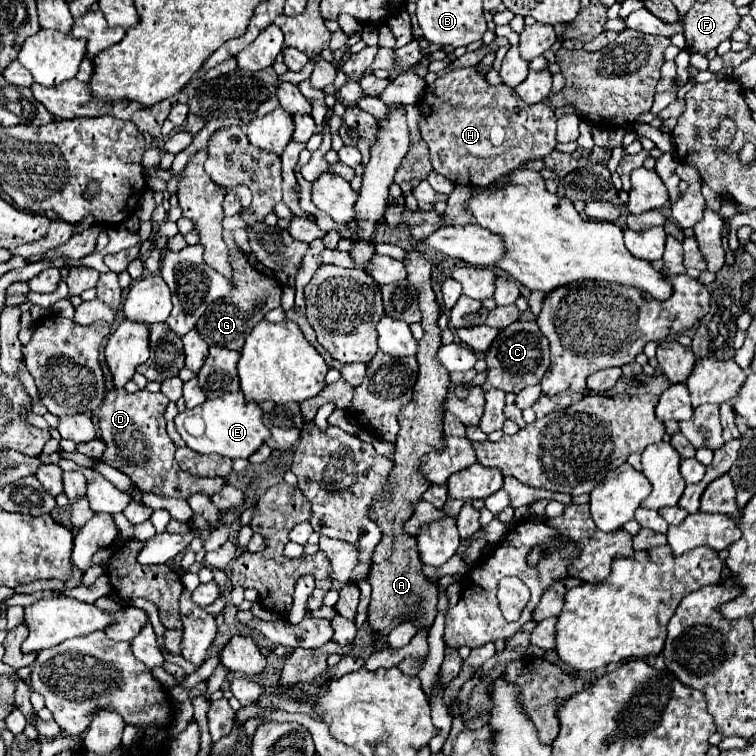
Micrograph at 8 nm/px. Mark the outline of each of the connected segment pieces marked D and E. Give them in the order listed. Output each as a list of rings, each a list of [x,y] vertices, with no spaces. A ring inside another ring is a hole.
[[[112,389],[98,411],[98,429],[100,437],[104,437],[106,443],[106,451],[100,459],[106,465],[124,471],[138,485],[138,489],[146,493],[188,499],[188,495],[198,491],[206,495],[220,491],[220,487],[224,485],[222,477],[192,477],[178,467],[174,459],[176,445],[166,433],[166,403],[168,399],[164,393],[150,393],[146,389],[138,393],[126,393],[124,389]]]
[[[242,391],[226,393],[218,399],[208,399],[200,407],[184,409],[174,419],[176,431],[186,441],[186,445],[202,455],[224,455],[230,459],[250,457],[270,435],[262,423],[262,409],[252,401],[246,403]]]

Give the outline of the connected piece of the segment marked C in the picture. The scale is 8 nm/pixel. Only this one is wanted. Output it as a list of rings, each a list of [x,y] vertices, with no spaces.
[[[516,321],[510,327],[502,329],[498,337],[492,341],[492,347],[488,349],[492,353],[486,353],[486,381],[482,383],[482,391],[490,389],[502,389],[518,393],[528,385],[538,385],[548,371],[550,365],[550,349],[548,339],[540,333],[538,325],[534,321]]]

